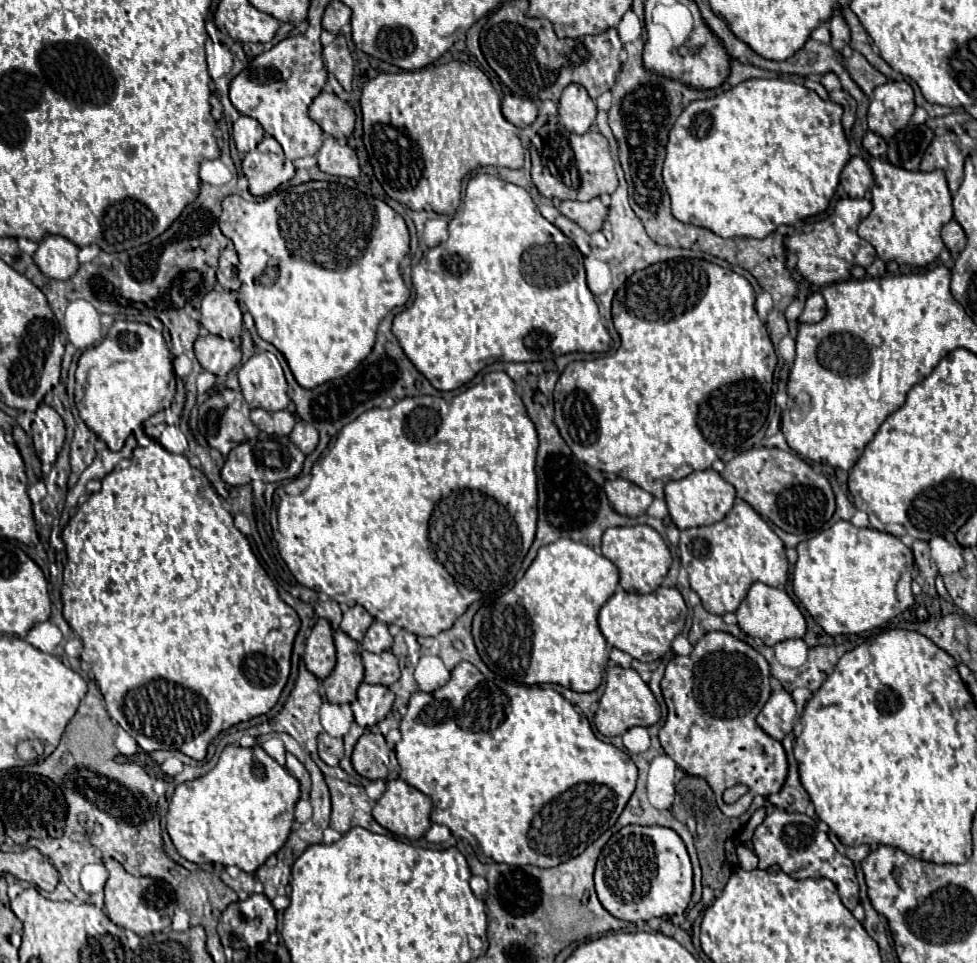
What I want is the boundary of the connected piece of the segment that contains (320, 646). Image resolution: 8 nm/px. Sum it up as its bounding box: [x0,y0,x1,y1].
[303,618,335,678]

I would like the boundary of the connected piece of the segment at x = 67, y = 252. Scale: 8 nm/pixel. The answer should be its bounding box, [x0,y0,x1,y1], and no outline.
[33,236,79,280]

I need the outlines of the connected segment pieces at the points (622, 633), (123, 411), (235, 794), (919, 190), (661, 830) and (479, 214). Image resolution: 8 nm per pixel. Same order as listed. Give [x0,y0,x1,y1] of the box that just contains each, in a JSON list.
[[599,586,687,662],[75,322,175,450],[167,745,299,872],[859,156,953,266],[595,826,693,922],[393,174,613,390]]

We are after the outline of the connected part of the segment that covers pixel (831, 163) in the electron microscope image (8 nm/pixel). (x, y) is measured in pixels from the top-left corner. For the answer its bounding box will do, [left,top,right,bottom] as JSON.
[663,78,851,238]

